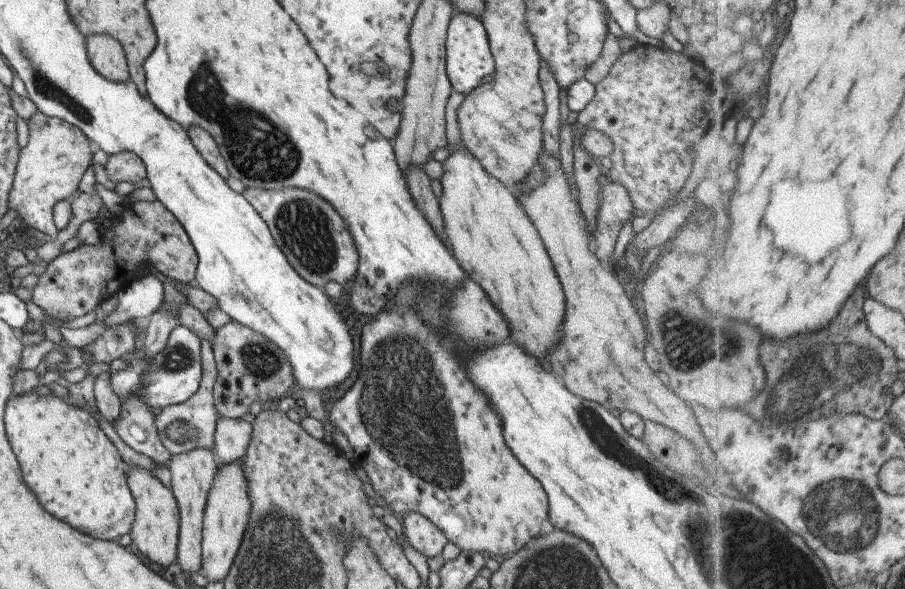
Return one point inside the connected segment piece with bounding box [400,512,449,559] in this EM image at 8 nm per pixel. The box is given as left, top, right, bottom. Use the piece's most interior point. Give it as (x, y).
(429, 540)

